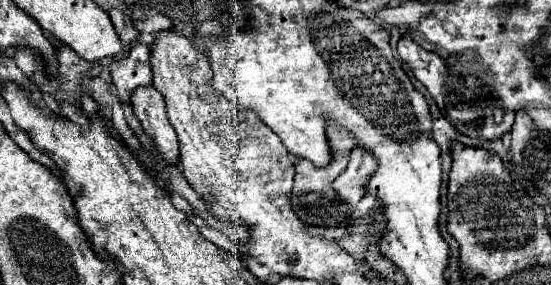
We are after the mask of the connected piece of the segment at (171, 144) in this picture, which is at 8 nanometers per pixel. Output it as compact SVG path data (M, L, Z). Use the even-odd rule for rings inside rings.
M139 87L133 91L131 107L137 119L141 121L143 131L153 141L159 161L163 161L165 165L177 165L179 163L177 133L173 131L167 119L163 95L155 87Z

